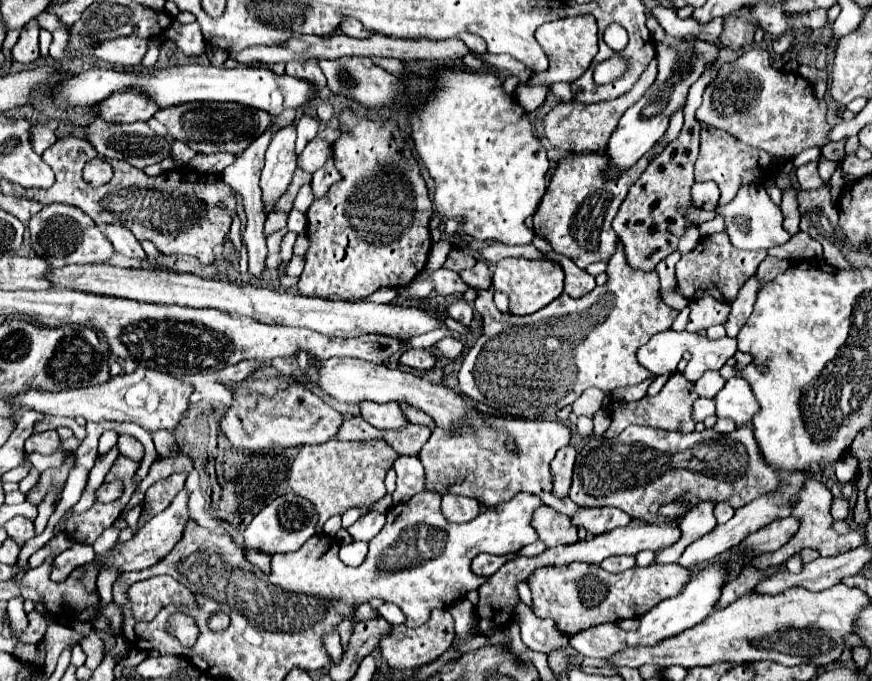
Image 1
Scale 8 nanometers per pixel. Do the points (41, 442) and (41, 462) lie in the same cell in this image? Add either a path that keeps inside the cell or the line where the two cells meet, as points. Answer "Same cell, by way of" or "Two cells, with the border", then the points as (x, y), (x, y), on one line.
Two cells, with the border (23, 450), (26, 450), (28, 453), (41, 453), (51, 455), (55, 454), (56, 451), (61, 451), (62, 449)

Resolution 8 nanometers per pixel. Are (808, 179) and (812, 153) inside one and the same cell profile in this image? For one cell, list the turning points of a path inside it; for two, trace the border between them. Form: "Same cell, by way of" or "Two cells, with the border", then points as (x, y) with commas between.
Two cells, with the border (797, 169), (821, 157)

